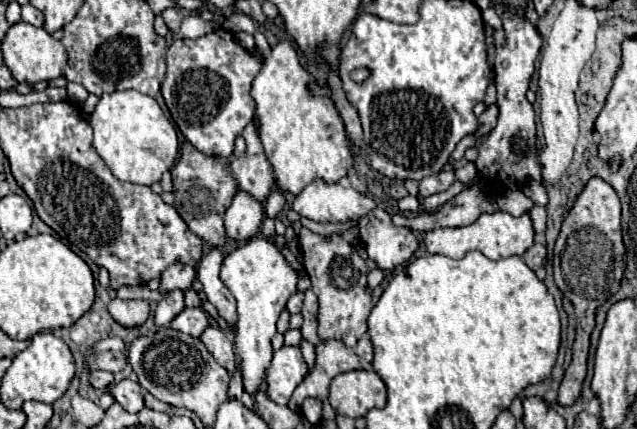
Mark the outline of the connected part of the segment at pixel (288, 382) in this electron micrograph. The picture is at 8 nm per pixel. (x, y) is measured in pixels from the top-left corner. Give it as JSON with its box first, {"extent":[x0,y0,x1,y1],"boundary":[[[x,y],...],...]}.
{"extent":[266,347,308,405],"boundary":[[[282,347],[280,351],[274,351],[272,363],[266,369],[270,399],[278,405],[286,405],[294,389],[306,375],[308,375],[308,367],[302,359],[300,347]]]}

